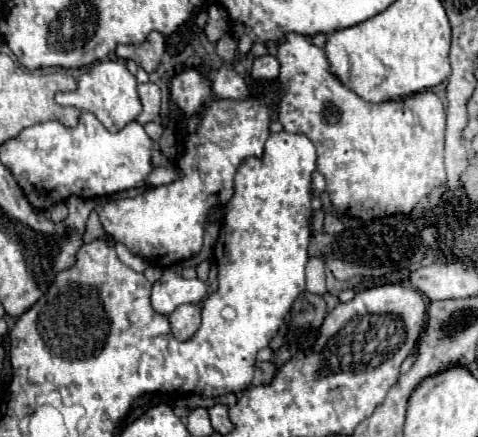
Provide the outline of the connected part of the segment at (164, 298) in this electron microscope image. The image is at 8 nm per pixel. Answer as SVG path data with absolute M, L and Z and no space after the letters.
M165 268L163 276L153 284L151 304L159 314L171 314L181 304L199 304L207 296L207 284L199 278L183 278L175 268Z

